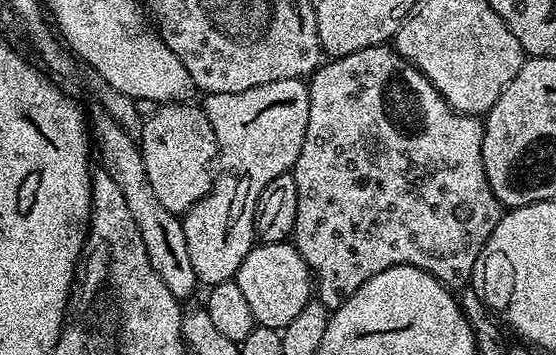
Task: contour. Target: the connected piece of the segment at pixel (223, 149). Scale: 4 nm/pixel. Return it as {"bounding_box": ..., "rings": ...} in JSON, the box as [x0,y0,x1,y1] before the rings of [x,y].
{"bounding_box":[183,78,310,288],"rings":[[[303,78],[274,80],[258,88],[246,88],[246,92],[222,92],[203,99],[204,115],[210,120],[216,137],[218,169],[212,179],[212,190],[201,202],[194,204],[183,215],[186,234],[186,252],[190,252],[190,264],[194,264],[197,283],[211,288],[231,282],[236,277],[242,260],[252,251],[256,236],[256,206],[268,189],[270,180],[289,173],[302,152],[302,140],[306,136],[306,124],[310,120],[310,96],[308,82]]]}

